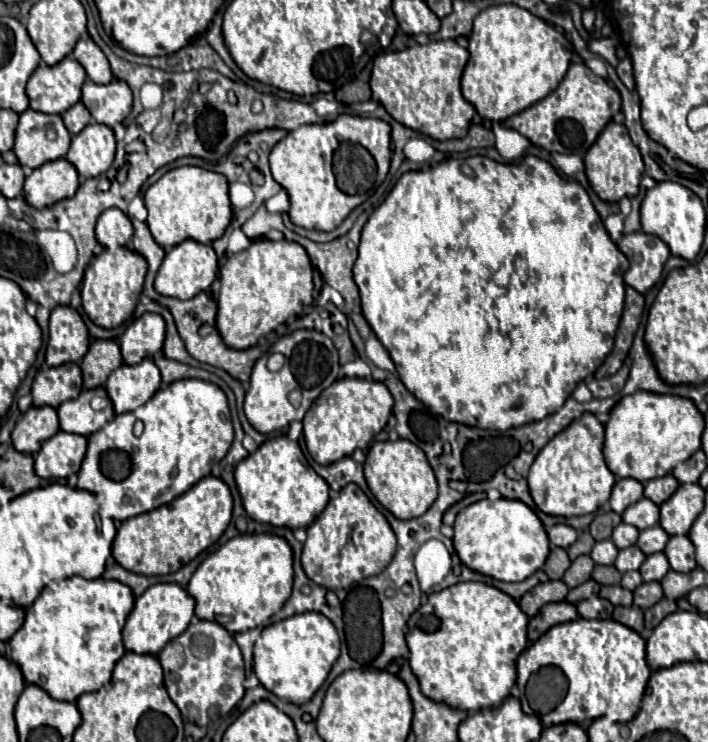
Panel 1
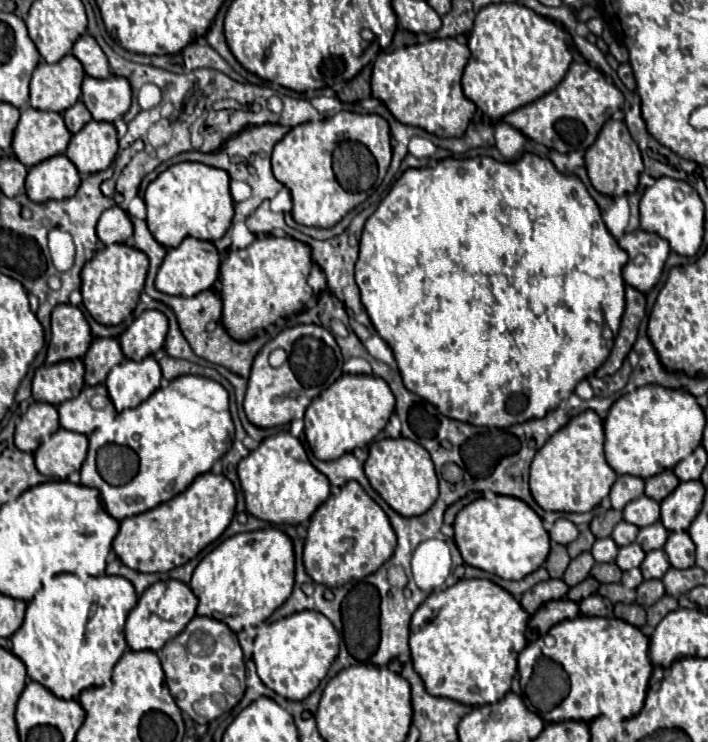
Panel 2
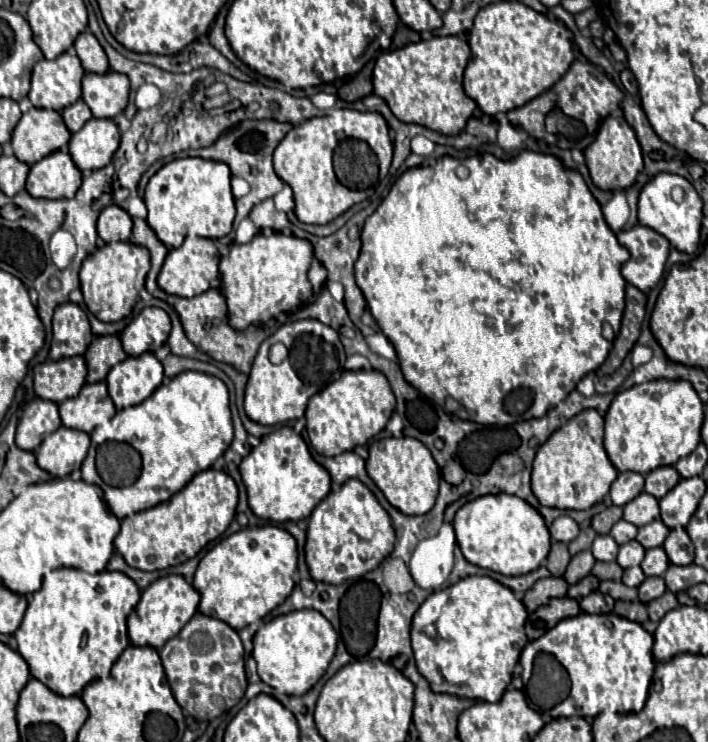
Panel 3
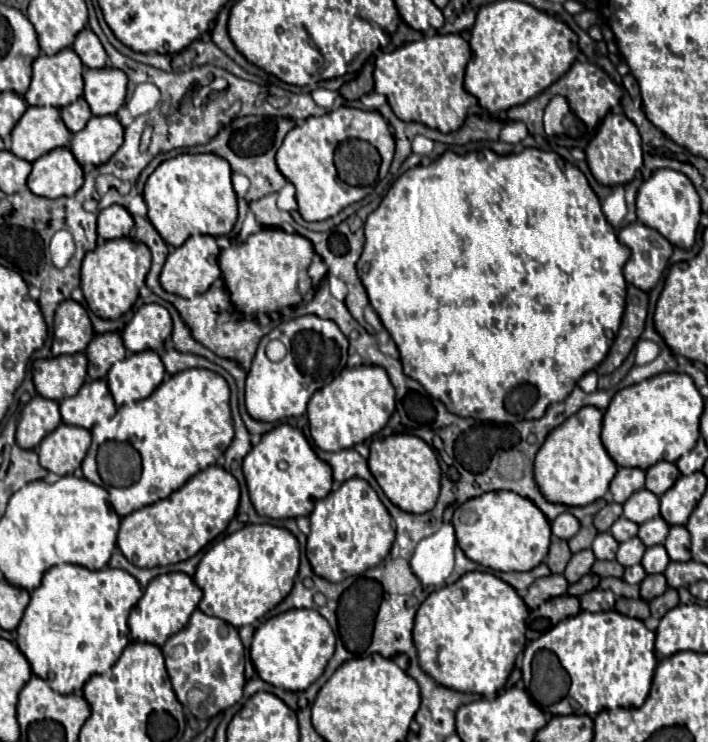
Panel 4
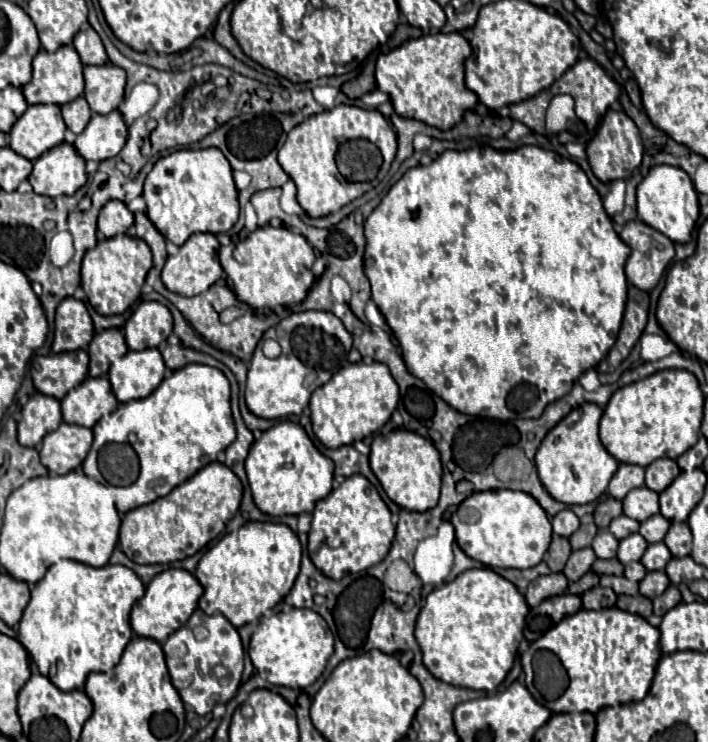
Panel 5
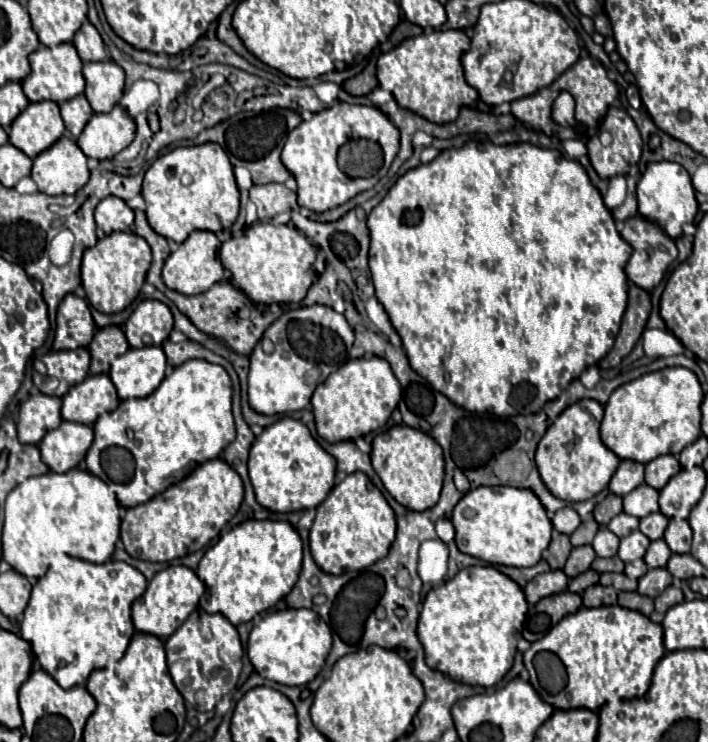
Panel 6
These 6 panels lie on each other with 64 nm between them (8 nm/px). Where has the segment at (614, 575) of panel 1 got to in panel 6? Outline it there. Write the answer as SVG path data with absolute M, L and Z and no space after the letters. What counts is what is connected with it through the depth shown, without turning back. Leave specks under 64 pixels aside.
M618 556L612 558L596 558L592 562L592 570L604 574L604 572L624 572L624 562Z

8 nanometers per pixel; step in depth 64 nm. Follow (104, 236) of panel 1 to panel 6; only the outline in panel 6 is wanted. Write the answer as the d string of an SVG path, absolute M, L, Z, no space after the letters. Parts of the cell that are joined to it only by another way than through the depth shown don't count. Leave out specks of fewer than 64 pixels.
M108 196L96 206L96 224L104 234L126 232L134 224L134 212L124 200Z

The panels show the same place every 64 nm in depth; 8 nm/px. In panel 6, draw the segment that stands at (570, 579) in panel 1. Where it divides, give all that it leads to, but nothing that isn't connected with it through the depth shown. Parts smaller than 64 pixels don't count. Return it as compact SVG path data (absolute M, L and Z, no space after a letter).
M592 546L574 548L568 562L566 562L566 566L564 566L564 574L568 578L576 578L578 574L582 574L582 572L586 572L590 568L594 558L596 558L596 552L594 552Z

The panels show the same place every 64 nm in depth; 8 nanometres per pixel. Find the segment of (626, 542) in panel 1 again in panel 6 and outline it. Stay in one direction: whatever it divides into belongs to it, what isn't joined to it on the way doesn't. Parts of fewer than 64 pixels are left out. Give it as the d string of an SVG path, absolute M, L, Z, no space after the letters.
M620 512L618 516L614 516L614 518L610 520L608 528L610 528L618 538L624 538L624 536L628 536L630 532L638 530L638 518L634 518L634 516L630 516L630 514Z

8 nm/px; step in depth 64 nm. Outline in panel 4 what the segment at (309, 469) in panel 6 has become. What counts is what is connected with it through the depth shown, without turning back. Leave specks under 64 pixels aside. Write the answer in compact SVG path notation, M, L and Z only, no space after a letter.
M280 424L266 432L262 440L246 454L242 472L254 510L260 516L274 520L310 516L314 502L324 498L332 488L332 470L314 454L306 436L290 424Z

